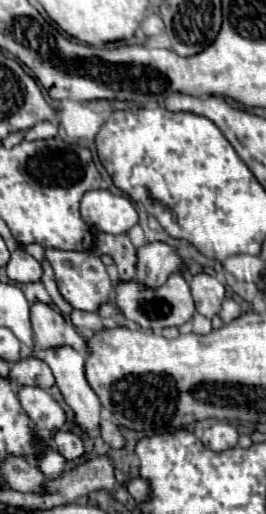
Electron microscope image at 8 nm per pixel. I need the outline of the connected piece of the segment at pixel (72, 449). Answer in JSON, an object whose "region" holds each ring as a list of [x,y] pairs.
{"region":[[[58,430],[54,434],[54,444],[56,444],[56,450],[66,458],[66,460],[76,460],[84,454],[84,444],[80,440],[80,436],[76,436],[74,432],[64,432],[64,430]]]}

